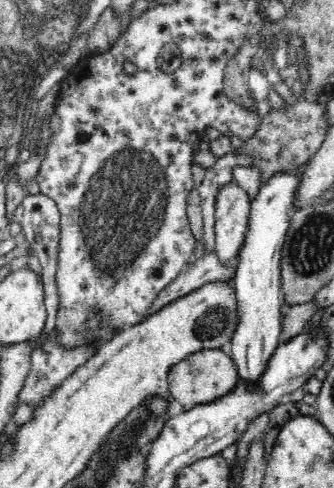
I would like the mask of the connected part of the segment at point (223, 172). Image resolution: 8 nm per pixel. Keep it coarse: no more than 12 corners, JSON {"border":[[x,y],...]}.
{"border":[[232,152],[205,169],[201,198],[205,250],[215,248],[215,193],[249,157]]}

